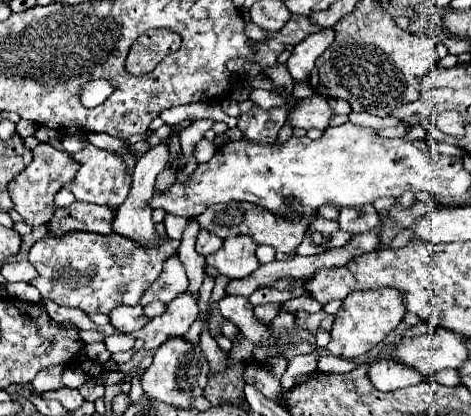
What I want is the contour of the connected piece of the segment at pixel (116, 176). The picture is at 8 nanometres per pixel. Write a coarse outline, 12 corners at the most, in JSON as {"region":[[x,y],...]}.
{"region":[[87,144],[65,188],[117,210],[131,188],[121,156]]}

